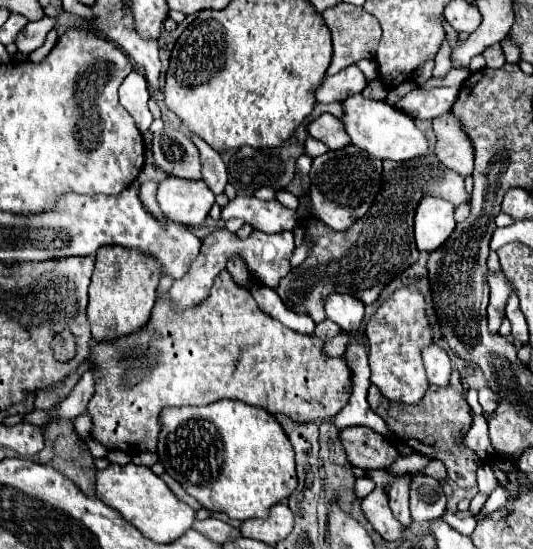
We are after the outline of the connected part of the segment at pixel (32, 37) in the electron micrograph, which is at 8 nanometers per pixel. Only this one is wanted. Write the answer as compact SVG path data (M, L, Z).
M42 18L42 20L36 20L36 22L28 22L24 26L24 30L18 34L16 38L16 46L20 52L24 54L30 54L34 52L36 48L40 48L46 40L46 34L54 28L54 20L52 18Z

